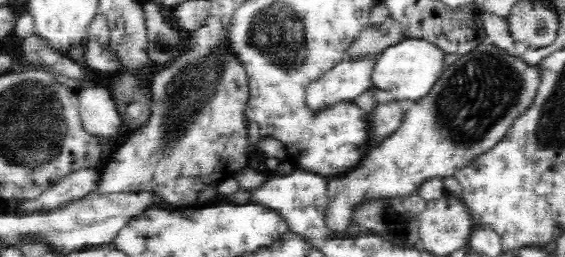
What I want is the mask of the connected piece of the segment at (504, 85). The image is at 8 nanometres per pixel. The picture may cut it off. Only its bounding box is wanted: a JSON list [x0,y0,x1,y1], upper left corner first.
[324,41,541,238]

